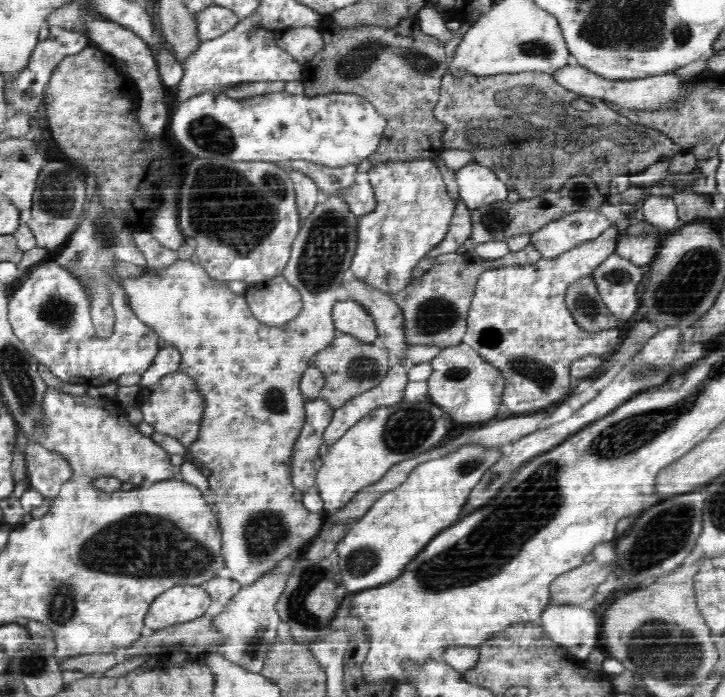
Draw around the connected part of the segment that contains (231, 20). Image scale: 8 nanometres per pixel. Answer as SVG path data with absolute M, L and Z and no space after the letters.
M218 5L206 7L194 17L201 43L222 36L224 32L232 30L240 22L239 16L235 12Z

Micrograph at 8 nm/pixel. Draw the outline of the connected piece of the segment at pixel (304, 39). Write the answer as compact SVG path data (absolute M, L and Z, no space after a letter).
M289 27L279 33L276 44L304 64L323 49L322 32L318 27Z

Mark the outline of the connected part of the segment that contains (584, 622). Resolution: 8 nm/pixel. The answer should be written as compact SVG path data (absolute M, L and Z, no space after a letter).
M548 605L537 623L542 626L549 643L563 646L578 658L588 658L598 648L600 618L580 605Z

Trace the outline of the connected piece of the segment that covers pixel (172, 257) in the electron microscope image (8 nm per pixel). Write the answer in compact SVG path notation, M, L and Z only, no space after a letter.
M134 231L132 236L136 247L143 252L147 262L146 267L149 268L149 270L168 268L179 259L177 257L177 251L162 247L162 244L160 244L149 231Z

